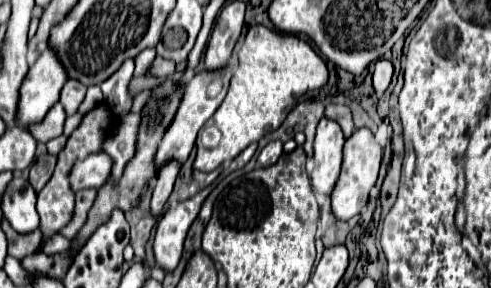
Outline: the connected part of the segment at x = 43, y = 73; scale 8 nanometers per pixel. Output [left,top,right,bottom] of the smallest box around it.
[17,49,67,129]

